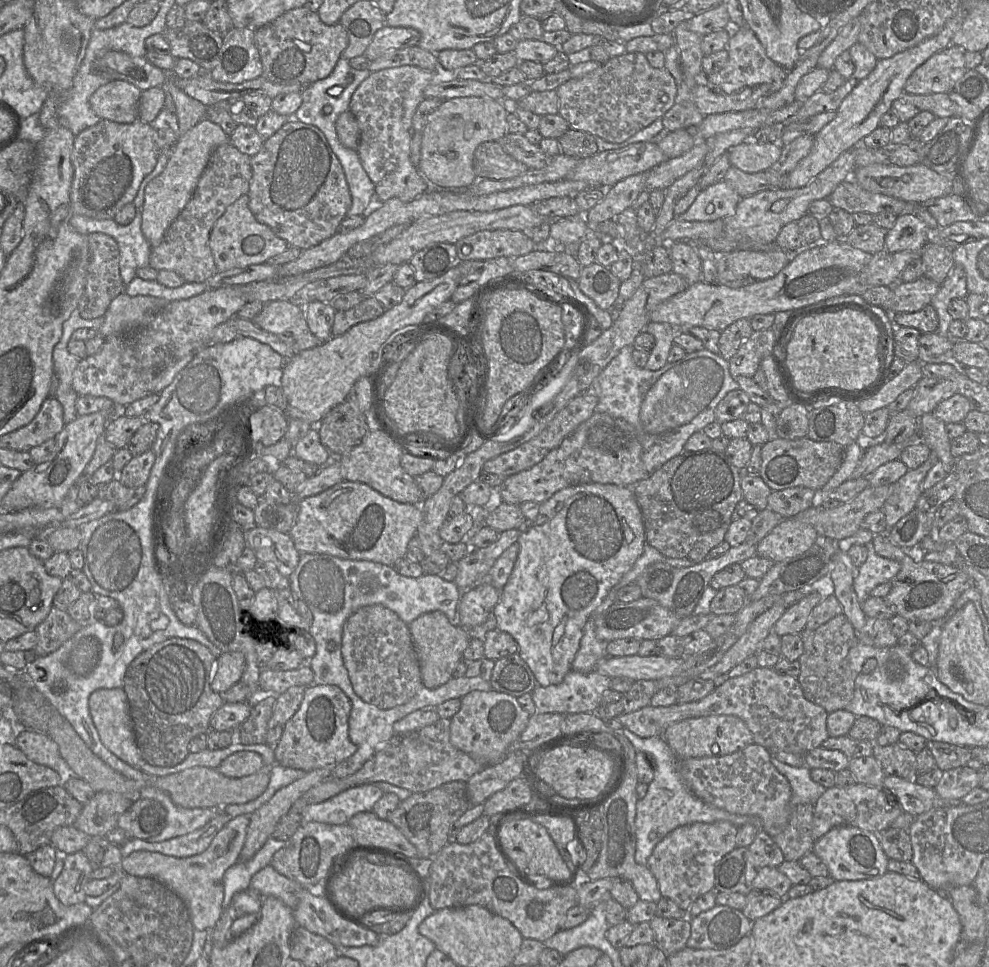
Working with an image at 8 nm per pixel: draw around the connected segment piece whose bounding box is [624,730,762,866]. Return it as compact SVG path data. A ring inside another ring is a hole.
M626 730L624 735L637 751L651 756L651 765L655 771L654 778L648 784L648 791L644 798L639 799L636 805L635 834L636 852L635 860L640 865L647 865L655 846L670 832L678 827L702 822L713 823L727 821L736 827L752 824L762 830L762 821L754 815L738 815L723 809L711 806L695 796L683 783L678 765L678 757L662 736L641 738Z

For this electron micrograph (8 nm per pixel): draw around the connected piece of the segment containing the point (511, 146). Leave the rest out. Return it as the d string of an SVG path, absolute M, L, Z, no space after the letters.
M508 132L499 142L510 156L528 169L544 168L552 158L545 154L539 145L530 143L523 134Z

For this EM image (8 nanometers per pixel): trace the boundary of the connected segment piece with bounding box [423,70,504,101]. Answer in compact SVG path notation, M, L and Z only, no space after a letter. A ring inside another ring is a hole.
M450 72L435 74L435 79L424 89L424 98L439 98L442 101L458 97L489 97L502 100L503 87L493 81L480 82L471 79L460 79Z

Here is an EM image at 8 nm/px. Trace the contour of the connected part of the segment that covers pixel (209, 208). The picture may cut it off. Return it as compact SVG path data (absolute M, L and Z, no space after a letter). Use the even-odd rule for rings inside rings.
M230 142L212 152L186 206L167 228L161 243L151 248L149 265L152 268L171 270L189 283L205 282L217 272L209 247L210 232L226 208L248 194L252 177L250 158Z

